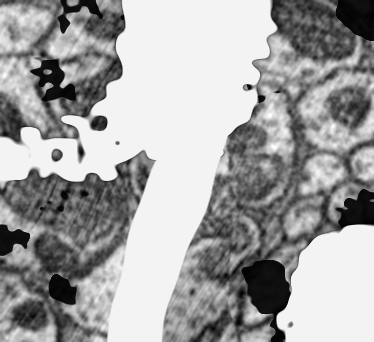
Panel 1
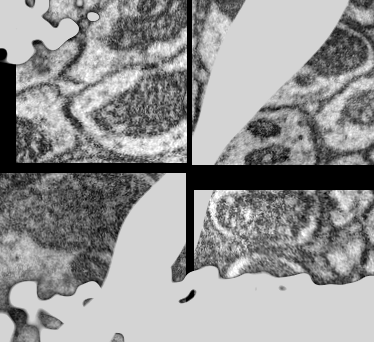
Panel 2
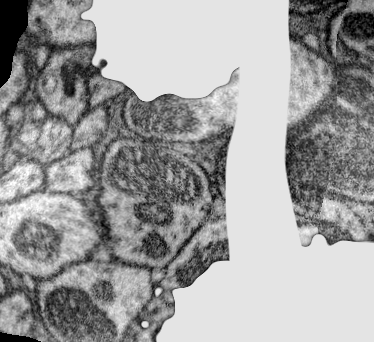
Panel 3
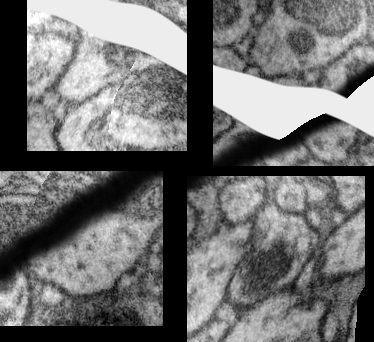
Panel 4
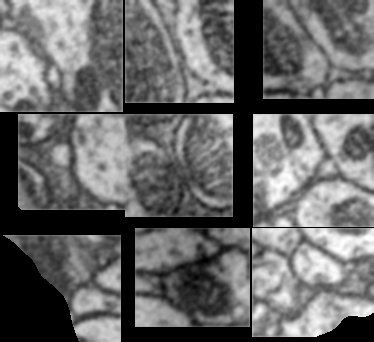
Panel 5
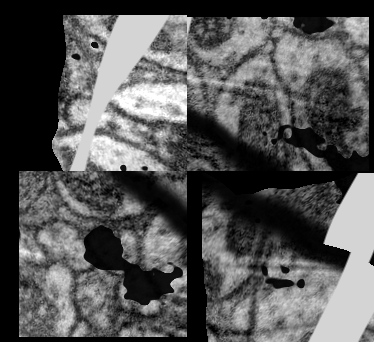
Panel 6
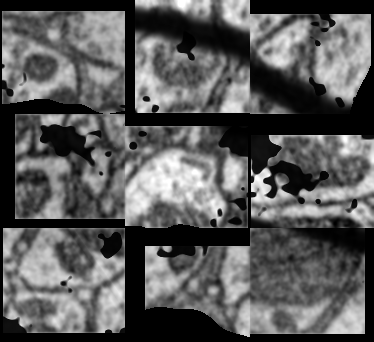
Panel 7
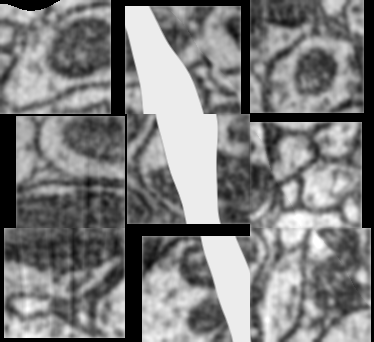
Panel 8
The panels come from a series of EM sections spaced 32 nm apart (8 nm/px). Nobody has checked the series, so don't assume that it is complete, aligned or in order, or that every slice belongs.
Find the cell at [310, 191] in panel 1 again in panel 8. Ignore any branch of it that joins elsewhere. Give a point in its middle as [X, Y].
[292, 154]

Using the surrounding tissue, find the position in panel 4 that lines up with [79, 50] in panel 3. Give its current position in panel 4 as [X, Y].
[266, 288]

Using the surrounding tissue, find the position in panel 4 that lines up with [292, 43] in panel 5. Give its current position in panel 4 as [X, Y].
[174, 75]

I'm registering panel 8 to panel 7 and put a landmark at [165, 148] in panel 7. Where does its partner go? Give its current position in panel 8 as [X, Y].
[355, 306]

